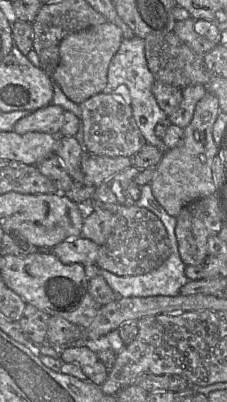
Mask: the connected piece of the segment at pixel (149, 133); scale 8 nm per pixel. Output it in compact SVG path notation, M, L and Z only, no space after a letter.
M137 36L131 39L123 38L118 51L109 63L107 84L103 93L112 94L118 86L125 85L129 90L133 118L147 144L166 151L167 149L164 147L162 140L155 134L156 124L167 117L167 114L160 108L151 91L155 81L145 57L145 40Z

